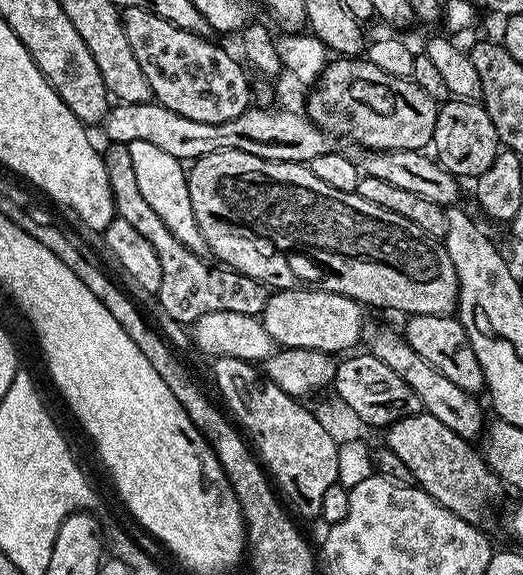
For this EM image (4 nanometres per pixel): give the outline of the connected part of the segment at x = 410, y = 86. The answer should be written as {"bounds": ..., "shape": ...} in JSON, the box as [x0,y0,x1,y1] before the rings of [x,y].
{"bounds":[305,60,439,151],"shape":[[[332,60],[308,93],[311,94],[307,97],[305,113],[317,128],[364,148],[423,151],[435,136],[439,114],[437,102],[425,95],[414,81],[389,75],[381,71],[381,67],[373,67],[369,60]]]}

